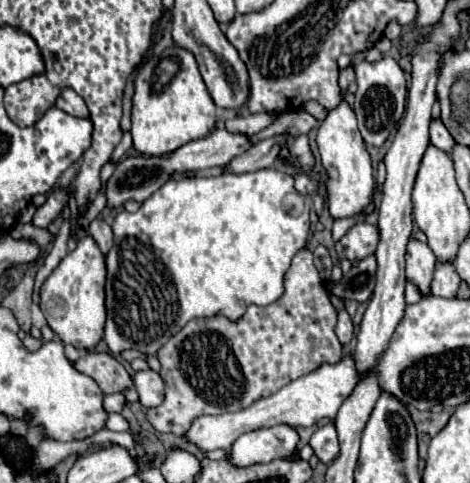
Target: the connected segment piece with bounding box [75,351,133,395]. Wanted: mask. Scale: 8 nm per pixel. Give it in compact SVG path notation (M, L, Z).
M91 351L75 363L75 369L93 377L105 395L123 393L125 389L133 387L133 379L127 369L109 353Z

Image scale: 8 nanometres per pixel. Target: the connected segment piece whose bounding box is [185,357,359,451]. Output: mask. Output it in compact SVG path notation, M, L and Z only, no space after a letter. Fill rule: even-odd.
M343 357L335 365L321 365L309 375L299 377L297 381L291 381L287 387L277 391L271 397L255 401L251 407L241 409L237 413L223 413L223 415L205 415L197 417L191 425L191 429L185 433L185 439L193 445L197 445L201 451L213 451L213 449L231 449L233 441L249 431L257 431L261 427L275 427L275 425L289 425L289 427L311 427L319 419L327 417L333 419L339 411L339 405L345 401L345 397L351 395L355 383L359 381L359 375L355 371L353 357Z

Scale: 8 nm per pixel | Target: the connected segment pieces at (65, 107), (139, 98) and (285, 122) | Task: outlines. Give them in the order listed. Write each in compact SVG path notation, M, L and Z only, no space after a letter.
M65 89L61 95L59 95L59 101L55 103L61 111L73 115L73 117L81 117L81 119L87 119L89 117L89 109L85 105L85 101L73 91L73 89Z
M169 47L147 61L135 79L131 123L133 147L147 157L169 155L185 143L203 139L211 133L215 127L215 105L201 79L195 57L189 51Z
M293 111L293 113L283 113L277 117L277 121L263 129L261 133L253 135L251 141L259 141L259 139L267 139L267 137L273 137L273 135L291 135L291 137L299 137L303 133L309 133L311 127L315 125L317 121L307 113L307 111Z

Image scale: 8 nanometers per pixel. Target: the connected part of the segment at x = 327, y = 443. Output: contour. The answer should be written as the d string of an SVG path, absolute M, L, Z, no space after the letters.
M329 423L325 427L319 427L313 435L311 435L311 441L309 445L313 447L317 459L321 463L331 463L337 453L339 453L339 443L337 443L337 433L335 433L335 425Z

